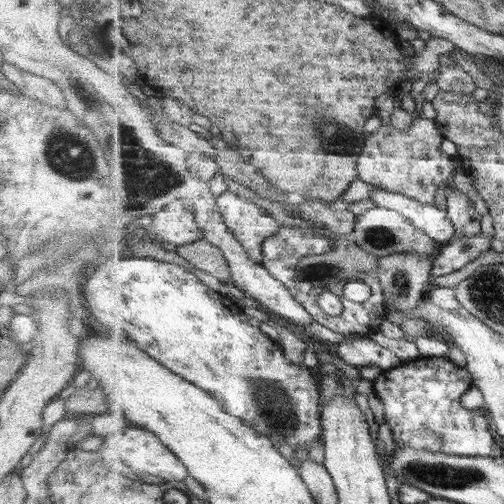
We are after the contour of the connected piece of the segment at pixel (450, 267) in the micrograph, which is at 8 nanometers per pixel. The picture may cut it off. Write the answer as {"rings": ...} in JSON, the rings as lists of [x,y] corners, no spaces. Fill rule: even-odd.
{"rings":[[[478,232],[471,238],[457,238],[443,244],[438,255],[433,258],[433,278],[461,270],[463,266],[479,258],[487,249],[489,249],[489,238],[483,232]]]}

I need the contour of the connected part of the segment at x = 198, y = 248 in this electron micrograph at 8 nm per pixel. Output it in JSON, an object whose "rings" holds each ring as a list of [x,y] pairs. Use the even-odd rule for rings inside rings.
{"rings":[[[199,239],[191,244],[176,247],[177,254],[189,261],[195,268],[216,277],[228,286],[234,284],[232,270],[224,252],[207,239]]]}

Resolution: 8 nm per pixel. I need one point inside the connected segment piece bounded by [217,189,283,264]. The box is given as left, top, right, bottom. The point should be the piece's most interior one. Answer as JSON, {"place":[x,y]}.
{"place":[248,221]}

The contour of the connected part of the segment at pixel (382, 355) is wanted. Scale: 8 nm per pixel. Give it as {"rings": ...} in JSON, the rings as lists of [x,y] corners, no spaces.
{"rings":[[[352,336],[343,339],[337,344],[336,354],[347,365],[355,368],[374,366],[389,371],[403,364],[399,356],[395,356],[391,350],[383,348],[381,344],[377,344],[369,337]]]}

